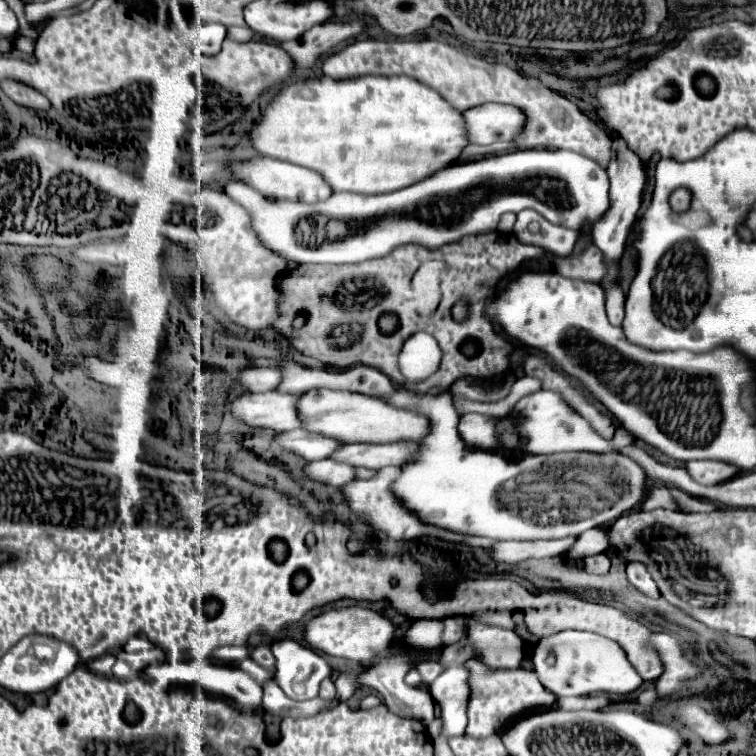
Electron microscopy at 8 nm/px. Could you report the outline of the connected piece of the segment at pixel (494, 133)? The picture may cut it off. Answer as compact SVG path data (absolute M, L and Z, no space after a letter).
M484 103L464 111L468 139L474 145L512 141L526 123L524 111L502 103Z

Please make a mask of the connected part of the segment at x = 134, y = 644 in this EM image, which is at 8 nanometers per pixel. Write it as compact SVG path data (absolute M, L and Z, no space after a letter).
M132 637L126 645L124 651L142 651L142 649L152 649L154 645L150 641L146 641L144 637Z

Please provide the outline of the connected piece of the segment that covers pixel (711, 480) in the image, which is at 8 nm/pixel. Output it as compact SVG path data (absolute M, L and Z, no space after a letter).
M688 461L686 469L698 483L704 483L704 485L722 483L738 473L738 467L732 467L730 463L720 463L720 461Z

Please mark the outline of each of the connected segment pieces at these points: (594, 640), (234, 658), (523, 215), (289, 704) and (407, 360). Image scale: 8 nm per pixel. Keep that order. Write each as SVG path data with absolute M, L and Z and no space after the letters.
M560 631L540 639L534 649L534 669L540 683L556 697L592 693L626 695L644 683L616 641L588 631Z
M220 647L212 655L226 665L238 665L242 659L248 657L248 647Z
M526 209L518 213L518 221L514 225L514 235L524 245L538 245L546 251L552 251L558 257L568 257L572 253L572 245L580 237L578 231L550 225L540 213Z
M274 679L264 683L262 689L264 689L262 709L268 711L270 715L276 715L276 717L310 717L310 715L316 715L316 711L330 709L338 701L338 699L324 701L324 699L316 697L306 703L296 703L284 695L284 691L278 687L278 683Z
M416 333L412 335L400 353L400 371L408 381L420 381L426 379L430 373L436 371L440 363L442 351L428 333Z

